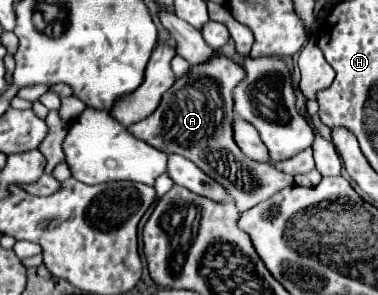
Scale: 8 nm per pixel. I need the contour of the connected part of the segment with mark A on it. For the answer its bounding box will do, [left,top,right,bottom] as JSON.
[128,52,294,212]

